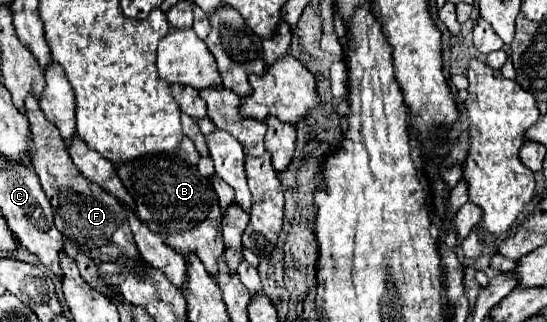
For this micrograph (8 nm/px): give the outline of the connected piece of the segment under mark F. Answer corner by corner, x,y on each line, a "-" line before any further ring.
36,96
26,98
24,108
26,108
24,114
30,122
30,132
32,132
30,136
32,166
40,178
46,198
50,200
54,208
54,224
62,232
66,244
74,246
80,254
86,254
92,260
100,260
100,262
112,262
118,256
130,256
138,260
140,254
134,244
132,232
128,228
126,210
122,208
122,204
114,196
110,196
106,190
102,190
98,184
86,180
78,172
78,168
74,166
64,146
64,140
58,128
54,128
54,124
46,120
44,112
38,106

